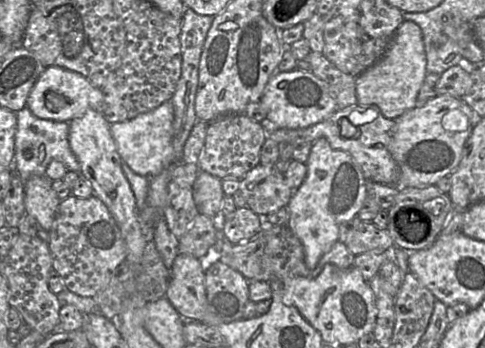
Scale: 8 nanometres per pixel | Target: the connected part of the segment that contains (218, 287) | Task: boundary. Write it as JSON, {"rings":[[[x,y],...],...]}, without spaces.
{"rings":[[[221,260],[205,271],[205,289],[209,311],[221,322],[242,319],[249,300],[249,280]]]}

